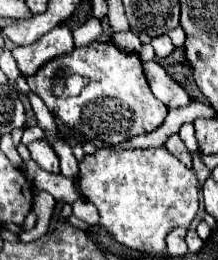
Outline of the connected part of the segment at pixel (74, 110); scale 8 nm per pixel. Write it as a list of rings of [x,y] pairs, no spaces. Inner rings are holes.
[[[91,43],[77,47],[73,53],[45,63],[33,77],[27,77],[27,83],[65,125],[77,129],[85,137],[95,137],[111,145],[127,141],[135,135],[151,133],[167,117],[167,107],[155,99],[149,89],[139,55],[127,53],[113,43]],[[61,67],[69,67],[87,79],[87,85],[77,97],[57,99],[53,95],[51,77]]]

